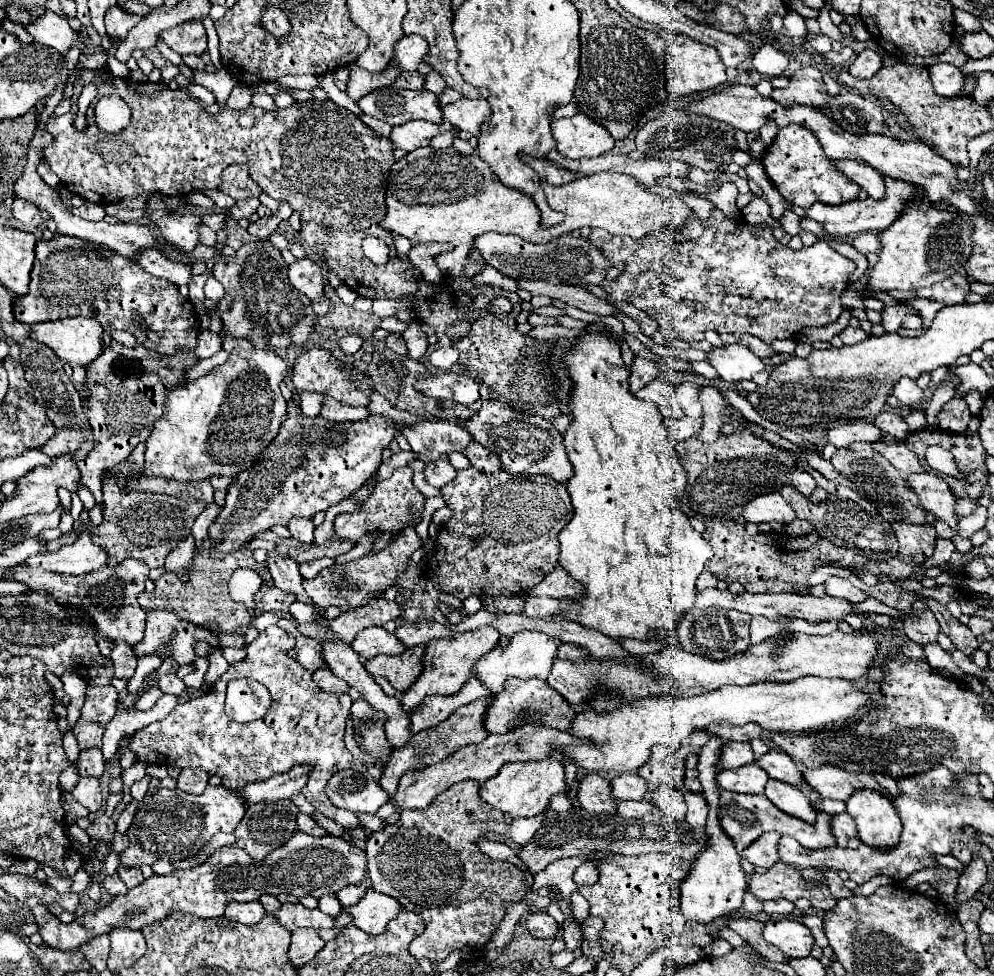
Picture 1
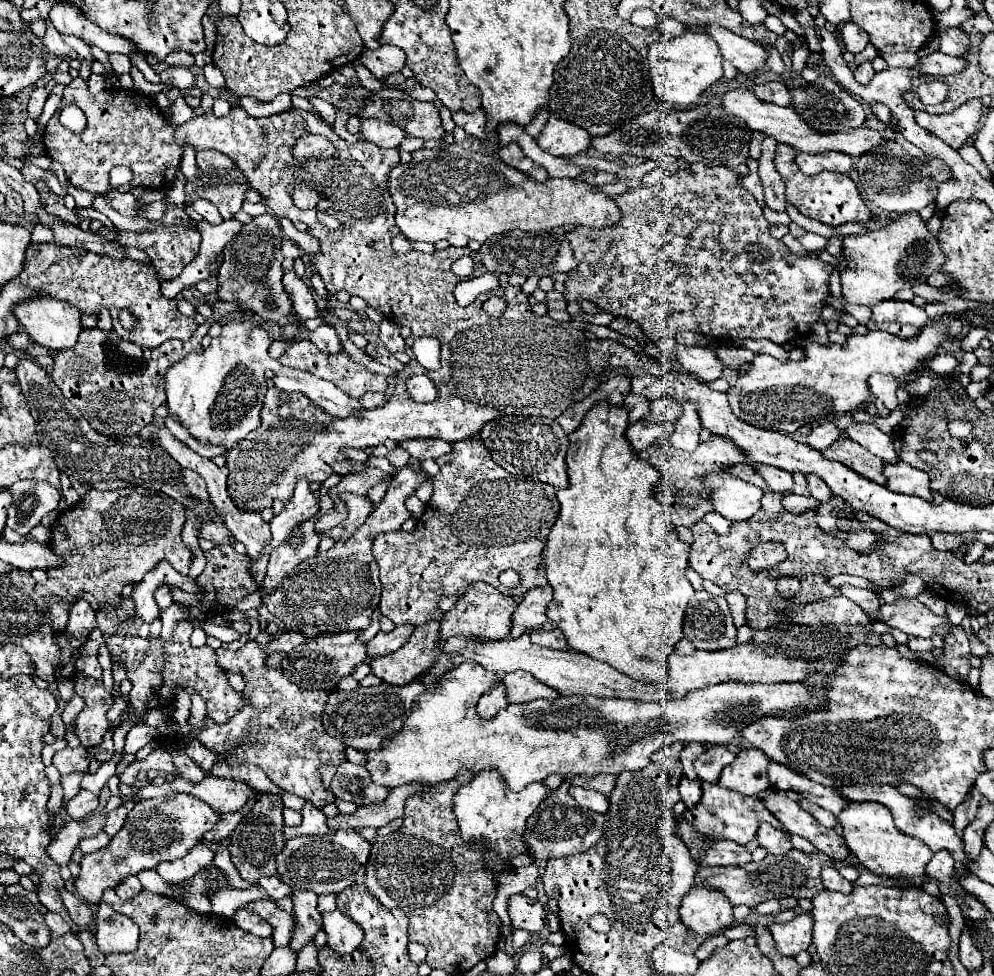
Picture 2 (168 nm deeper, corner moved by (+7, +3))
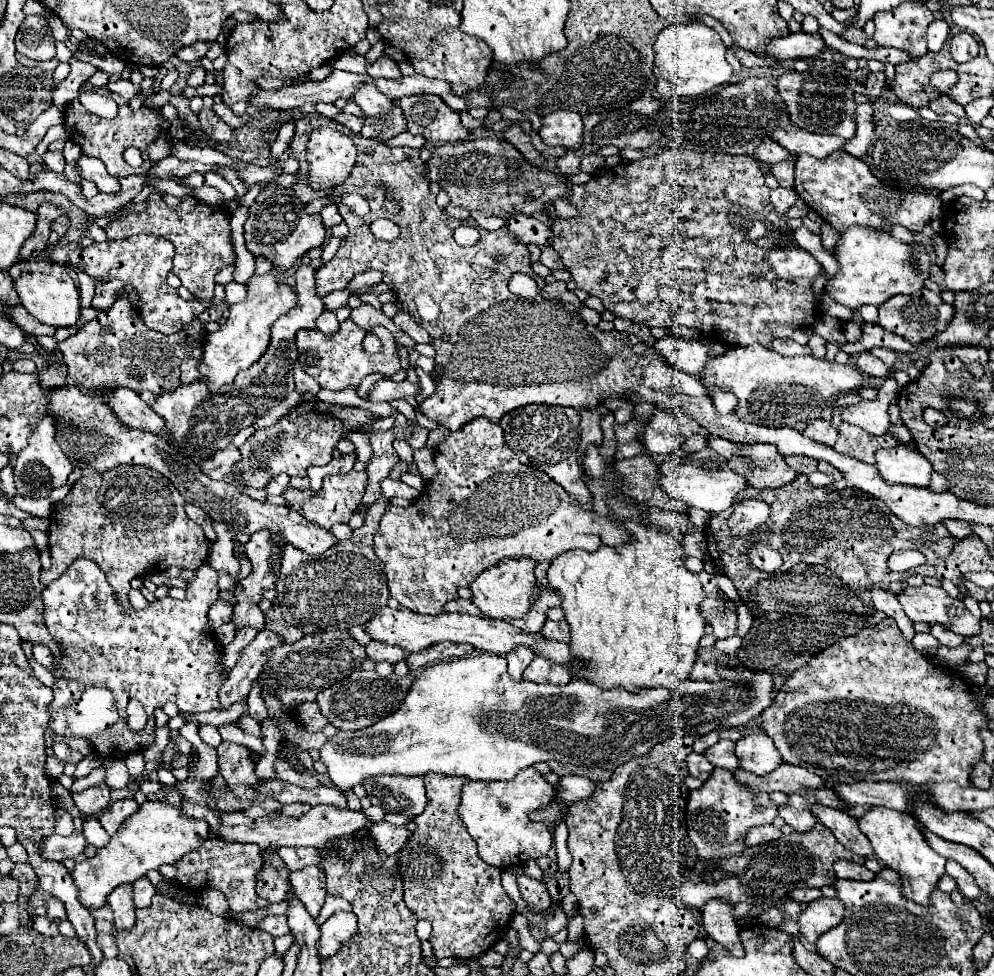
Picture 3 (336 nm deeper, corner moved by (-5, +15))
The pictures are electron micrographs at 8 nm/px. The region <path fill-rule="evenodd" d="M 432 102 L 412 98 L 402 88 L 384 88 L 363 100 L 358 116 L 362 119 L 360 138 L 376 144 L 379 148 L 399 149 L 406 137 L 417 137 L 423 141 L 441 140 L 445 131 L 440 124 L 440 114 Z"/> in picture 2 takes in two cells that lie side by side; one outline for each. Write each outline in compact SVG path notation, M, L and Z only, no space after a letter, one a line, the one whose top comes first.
M384 88L379 92L371 93L371 96L363 100L358 116L361 119L378 119L383 120L395 126L404 128L407 137L417 137L423 141L432 139L441 140L445 131L440 124L440 114L435 104L432 102L420 101L412 98L406 90L402 88Z
M362 119L360 138L376 144L379 148L399 149L407 137L404 128L378 119Z

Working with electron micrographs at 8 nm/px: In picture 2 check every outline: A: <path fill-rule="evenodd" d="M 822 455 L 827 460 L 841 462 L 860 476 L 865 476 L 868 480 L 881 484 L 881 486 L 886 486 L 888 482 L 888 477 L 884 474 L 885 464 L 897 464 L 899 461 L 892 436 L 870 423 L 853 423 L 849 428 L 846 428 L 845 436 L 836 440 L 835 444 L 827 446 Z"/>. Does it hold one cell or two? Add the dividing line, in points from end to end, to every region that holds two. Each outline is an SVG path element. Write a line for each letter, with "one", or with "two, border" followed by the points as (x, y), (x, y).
A: two, border (844, 436), (850, 437), (885, 463)

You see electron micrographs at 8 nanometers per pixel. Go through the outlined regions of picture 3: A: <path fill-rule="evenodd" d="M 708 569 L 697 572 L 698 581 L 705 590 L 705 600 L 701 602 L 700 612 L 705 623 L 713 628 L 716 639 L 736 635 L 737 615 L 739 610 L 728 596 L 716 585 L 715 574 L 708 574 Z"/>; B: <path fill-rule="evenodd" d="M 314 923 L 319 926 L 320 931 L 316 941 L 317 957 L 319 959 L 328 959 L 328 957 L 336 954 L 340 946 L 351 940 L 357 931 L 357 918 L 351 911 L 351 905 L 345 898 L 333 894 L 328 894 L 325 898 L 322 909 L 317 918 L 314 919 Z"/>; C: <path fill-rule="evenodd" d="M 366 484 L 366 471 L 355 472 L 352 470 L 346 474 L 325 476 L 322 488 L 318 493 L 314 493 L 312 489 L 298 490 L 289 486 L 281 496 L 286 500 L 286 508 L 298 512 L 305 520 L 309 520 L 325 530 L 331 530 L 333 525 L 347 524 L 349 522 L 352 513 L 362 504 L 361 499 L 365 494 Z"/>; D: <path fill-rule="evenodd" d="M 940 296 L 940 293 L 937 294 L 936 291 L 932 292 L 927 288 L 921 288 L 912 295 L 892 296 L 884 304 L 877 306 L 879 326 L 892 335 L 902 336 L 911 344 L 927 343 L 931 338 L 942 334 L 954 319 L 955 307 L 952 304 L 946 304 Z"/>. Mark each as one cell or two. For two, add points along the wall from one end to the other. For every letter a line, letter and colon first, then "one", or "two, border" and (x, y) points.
A: one
B: two, border (351, 911), (336, 911), (320, 926)
C: one
D: one

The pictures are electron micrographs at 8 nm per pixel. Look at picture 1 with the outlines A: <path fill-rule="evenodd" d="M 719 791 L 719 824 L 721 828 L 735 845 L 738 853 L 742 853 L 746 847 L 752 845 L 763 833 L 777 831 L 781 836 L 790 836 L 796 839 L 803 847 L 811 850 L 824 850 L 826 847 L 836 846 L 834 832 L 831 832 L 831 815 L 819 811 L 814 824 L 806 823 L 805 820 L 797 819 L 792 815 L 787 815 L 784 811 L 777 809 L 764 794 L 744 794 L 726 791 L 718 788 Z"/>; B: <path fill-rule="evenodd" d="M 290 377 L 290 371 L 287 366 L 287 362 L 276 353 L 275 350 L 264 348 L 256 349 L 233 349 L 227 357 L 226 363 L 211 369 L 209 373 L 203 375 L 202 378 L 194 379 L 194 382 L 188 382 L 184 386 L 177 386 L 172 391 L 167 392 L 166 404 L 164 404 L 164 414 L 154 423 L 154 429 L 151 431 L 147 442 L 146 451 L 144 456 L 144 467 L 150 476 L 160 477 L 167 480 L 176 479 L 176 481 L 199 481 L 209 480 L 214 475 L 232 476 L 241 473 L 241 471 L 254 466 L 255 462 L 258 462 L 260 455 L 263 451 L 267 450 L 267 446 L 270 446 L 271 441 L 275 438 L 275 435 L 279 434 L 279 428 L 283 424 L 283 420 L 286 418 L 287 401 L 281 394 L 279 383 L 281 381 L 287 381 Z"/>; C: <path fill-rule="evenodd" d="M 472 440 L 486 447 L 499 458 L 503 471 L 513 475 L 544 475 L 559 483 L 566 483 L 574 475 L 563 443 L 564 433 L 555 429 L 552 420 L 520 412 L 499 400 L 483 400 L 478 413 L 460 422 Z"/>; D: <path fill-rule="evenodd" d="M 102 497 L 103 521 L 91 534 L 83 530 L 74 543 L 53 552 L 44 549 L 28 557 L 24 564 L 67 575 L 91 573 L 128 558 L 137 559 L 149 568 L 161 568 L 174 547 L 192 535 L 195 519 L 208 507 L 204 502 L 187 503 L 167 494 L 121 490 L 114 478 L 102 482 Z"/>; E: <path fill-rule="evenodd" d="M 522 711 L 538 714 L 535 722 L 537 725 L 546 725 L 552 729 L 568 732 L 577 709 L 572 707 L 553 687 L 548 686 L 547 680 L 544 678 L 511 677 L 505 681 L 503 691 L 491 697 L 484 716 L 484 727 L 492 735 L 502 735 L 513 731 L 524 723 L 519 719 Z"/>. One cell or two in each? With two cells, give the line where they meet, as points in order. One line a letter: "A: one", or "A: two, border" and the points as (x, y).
A: one
B: one
C: one
D: two, border (90, 534), (91, 539), (106, 552), (106, 565)
E: one

